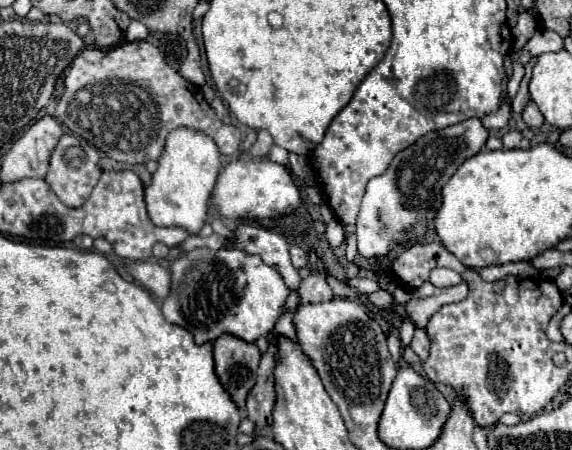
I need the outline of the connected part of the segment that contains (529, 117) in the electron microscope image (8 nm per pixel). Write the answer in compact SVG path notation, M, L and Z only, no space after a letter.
M530 102L530 104L524 108L522 118L524 118L524 122L526 122L530 128L540 128L540 126L544 124L544 116L542 116L542 112L538 110L538 106L536 106L534 102Z

